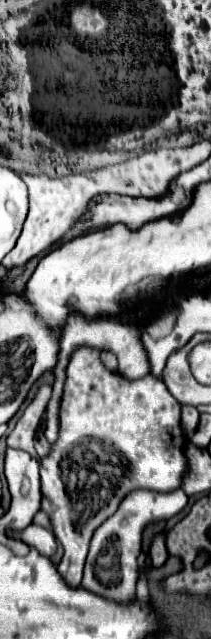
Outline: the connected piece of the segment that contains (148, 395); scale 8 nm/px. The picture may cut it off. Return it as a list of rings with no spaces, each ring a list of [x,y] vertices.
[[[89,347],[77,349],[69,361],[59,419],[59,439],[53,445],[51,455],[41,463],[41,509],[51,517],[55,537],[63,545],[63,559],[57,565],[57,571],[69,587],[77,587],[83,577],[93,531],[117,511],[117,505],[129,491],[151,489],[167,493],[181,487],[181,479],[187,471],[187,459],[183,455],[185,435],[181,431],[181,405],[163,381],[153,375],[129,381],[119,373],[111,373],[99,361],[99,351]]]

